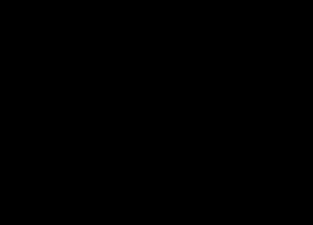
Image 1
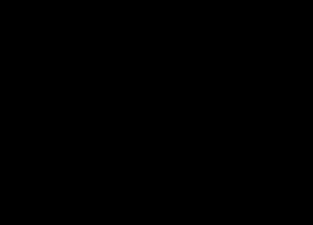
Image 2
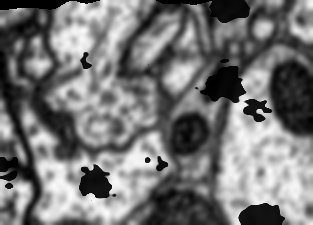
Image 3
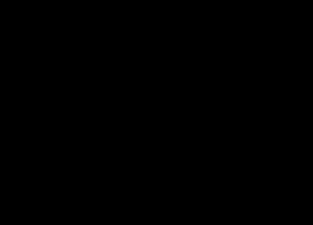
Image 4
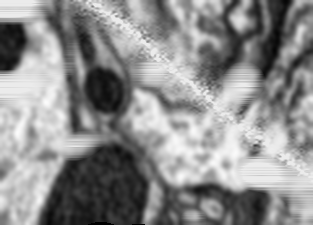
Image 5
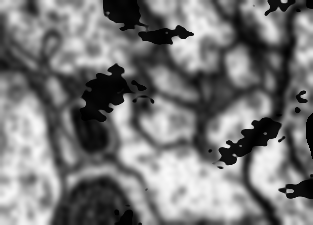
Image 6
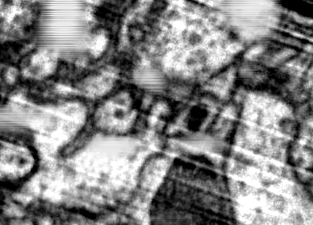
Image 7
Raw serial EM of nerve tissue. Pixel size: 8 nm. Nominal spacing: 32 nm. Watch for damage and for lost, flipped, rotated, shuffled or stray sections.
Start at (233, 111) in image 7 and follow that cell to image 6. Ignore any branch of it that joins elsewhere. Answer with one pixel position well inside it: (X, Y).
(68, 153)

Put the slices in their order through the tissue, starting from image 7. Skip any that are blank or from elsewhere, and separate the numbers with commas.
7, 6, 5, 3

